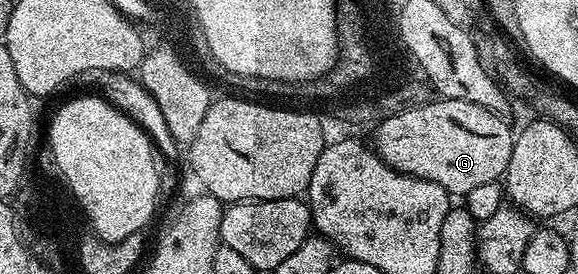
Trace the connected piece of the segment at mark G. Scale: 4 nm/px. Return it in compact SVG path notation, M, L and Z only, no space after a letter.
M460 99L433 100L427 100L402 114L392 115L391 118L377 122L374 130L378 130L374 133L372 145L382 162L391 165L397 173L436 183L451 195L465 195L484 183L505 178L508 159L512 159L515 134L512 129L510 133L509 127L502 122L503 118L476 103Z

